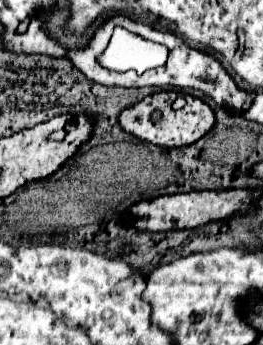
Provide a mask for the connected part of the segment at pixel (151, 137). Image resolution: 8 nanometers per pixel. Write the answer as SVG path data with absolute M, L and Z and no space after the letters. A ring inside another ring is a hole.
M155 92L151 96L145 96L141 102L137 102L135 106L131 108L125 108L121 114L119 114L119 124L125 132L133 134L135 138L139 140L145 140L145 142L151 142L155 146L165 146L165 148L177 148L177 146L187 146L187 144L193 144L197 142L203 134L207 134L211 130L211 126L215 124L215 114L213 110L201 102L199 98L193 98L193 96L187 96L187 104L185 108L181 110L173 110L171 108L171 102L177 94L175 92ZM153 110L161 110L163 112L163 118L159 122L151 122L149 114Z

